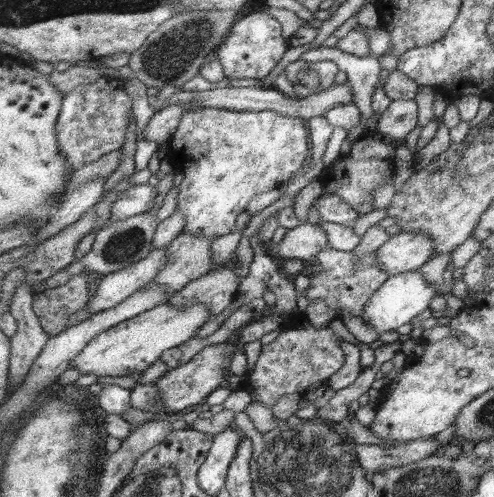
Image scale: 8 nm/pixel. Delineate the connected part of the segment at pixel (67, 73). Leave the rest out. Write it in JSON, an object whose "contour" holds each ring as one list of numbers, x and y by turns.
{"contour":[[100,58,94,59,93,62,98,65,98,68,94,68,94,66,73,65,62,72,54,70,49,74,49,79,52,80,54,87,57,87,61,95,65,97,67,93,70,93,76,87,85,83,92,83,102,77,100,71,104,69,104,66,100,63]]}

